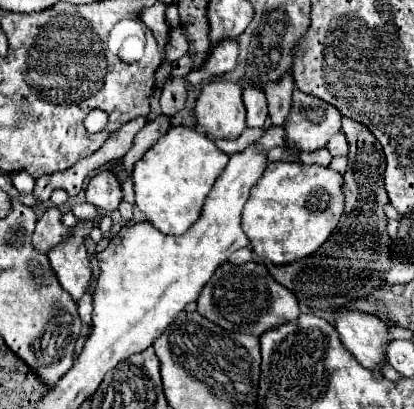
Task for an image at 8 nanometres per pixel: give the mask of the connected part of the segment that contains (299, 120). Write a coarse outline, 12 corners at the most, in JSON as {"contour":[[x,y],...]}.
{"contour":[[294,89],[286,147],[312,153],[340,133],[332,105]]}

